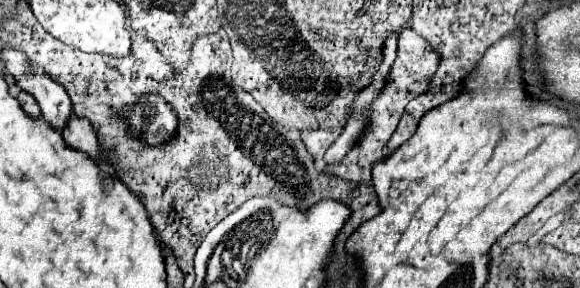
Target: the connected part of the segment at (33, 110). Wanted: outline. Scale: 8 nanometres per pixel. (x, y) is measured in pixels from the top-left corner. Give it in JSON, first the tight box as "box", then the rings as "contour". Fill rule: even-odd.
{"box":[18,91,40,119],"contour":[[[22,91],[22,93],[18,95],[18,101],[20,101],[24,113],[28,113],[28,117],[32,117],[32,119],[38,119],[38,117],[40,117],[40,107],[38,107],[36,99],[34,99],[30,93]]]}

